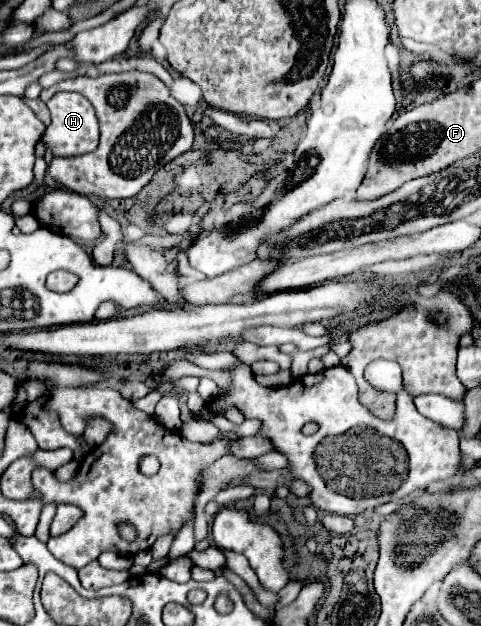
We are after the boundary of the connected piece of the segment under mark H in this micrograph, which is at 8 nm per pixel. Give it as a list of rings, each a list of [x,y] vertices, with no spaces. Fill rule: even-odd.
[[[58,92],[48,100],[48,108],[52,114],[52,124],[44,132],[44,144],[52,148],[54,156],[82,156],[94,152],[98,148],[98,118],[94,106],[78,92]]]

